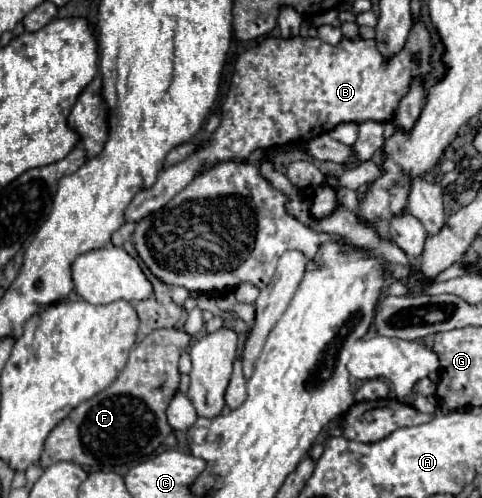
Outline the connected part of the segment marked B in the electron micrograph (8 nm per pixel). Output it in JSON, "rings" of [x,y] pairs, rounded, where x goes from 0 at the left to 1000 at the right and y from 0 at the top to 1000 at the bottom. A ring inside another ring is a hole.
{"rings":[[[869,32],[857,44],[857,56],[849,64],[849,76],[832,104],[811,108],[811,116],[799,116],[782,100],[778,80],[724,80],[712,76],[703,88],[687,92],[678,84],[666,84],[666,76],[550,76],[541,88],[508,100],[496,108],[496,129],[488,120],[488,145],[479,157],[479,173],[471,185],[471,197],[459,213],[459,249],[454,257],[392,313],[384,325],[371,325],[355,337],[342,337],[330,345],[326,365],[313,378],[301,378],[280,390],[272,410],[259,418],[259,446],[288,446],[293,438],[309,434],[313,426],[338,418],[367,386],[376,386],[413,345],[417,333],[463,325],[463,321],[504,321],[529,301],[554,301],[562,293],[591,293],[591,289],[629,289],[641,285],[666,269],[678,269],[699,249],[712,245],[807,245],[824,229],[824,205],[840,197],[840,181],[849,181],[857,161],[882,161],[886,149],[898,145],[894,129],[898,108],[898,80],[894,68]]]}

